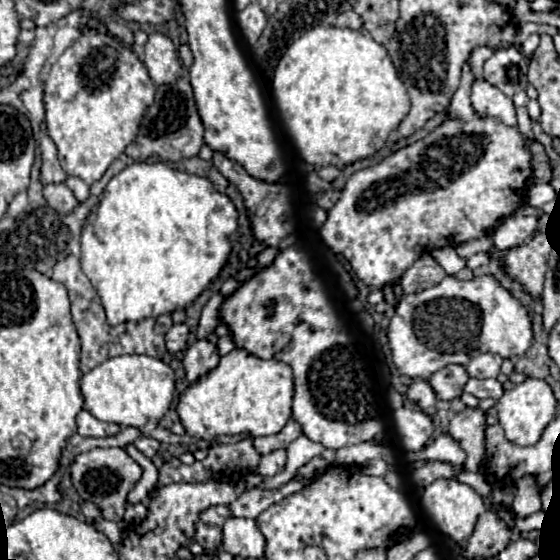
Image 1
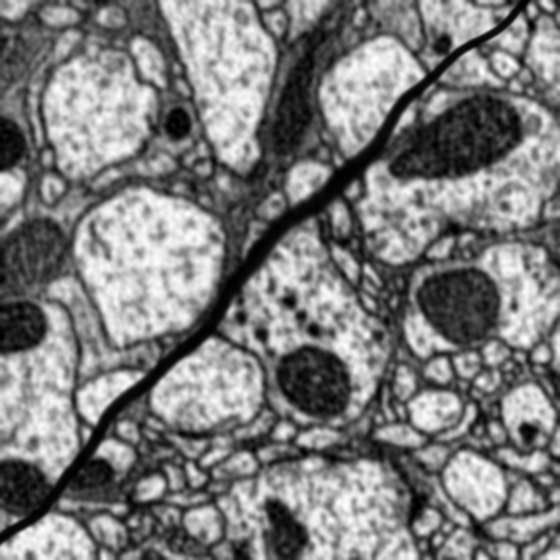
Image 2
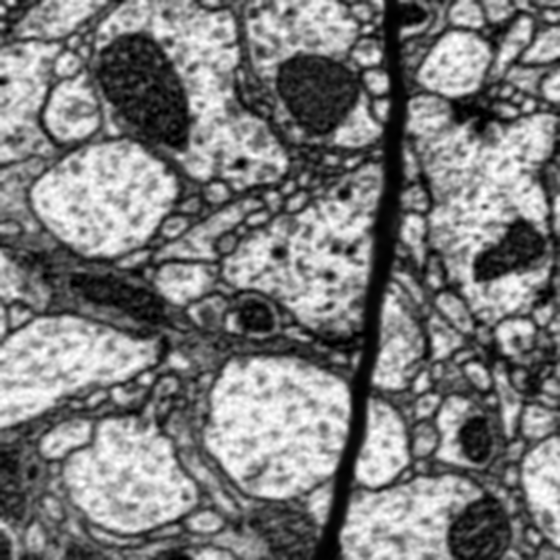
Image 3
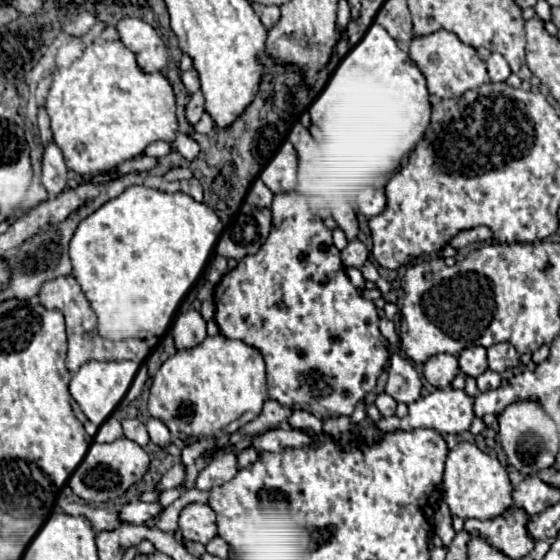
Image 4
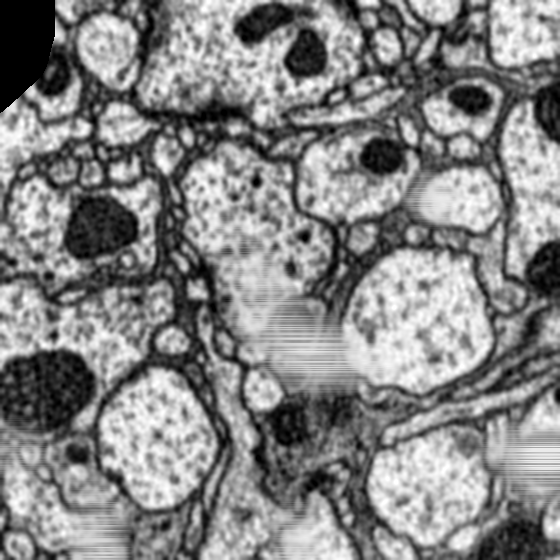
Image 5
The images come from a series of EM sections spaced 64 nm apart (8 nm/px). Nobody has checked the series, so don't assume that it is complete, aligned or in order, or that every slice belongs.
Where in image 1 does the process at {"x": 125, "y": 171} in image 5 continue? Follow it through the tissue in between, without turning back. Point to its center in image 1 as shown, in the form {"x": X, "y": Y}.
{"x": 421, "y": 394}

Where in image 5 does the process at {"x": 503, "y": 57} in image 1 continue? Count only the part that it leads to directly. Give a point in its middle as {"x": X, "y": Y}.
{"x": 30, "y": 454}

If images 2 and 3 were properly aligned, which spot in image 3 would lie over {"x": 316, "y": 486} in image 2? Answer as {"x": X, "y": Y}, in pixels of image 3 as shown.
{"x": 467, "y": 222}

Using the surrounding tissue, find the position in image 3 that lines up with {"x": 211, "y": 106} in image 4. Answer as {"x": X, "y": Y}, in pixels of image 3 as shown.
{"x": 115, "y": 372}

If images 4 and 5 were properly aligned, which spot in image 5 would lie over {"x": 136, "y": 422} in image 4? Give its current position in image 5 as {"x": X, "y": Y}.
{"x": 432, "y": 151}

